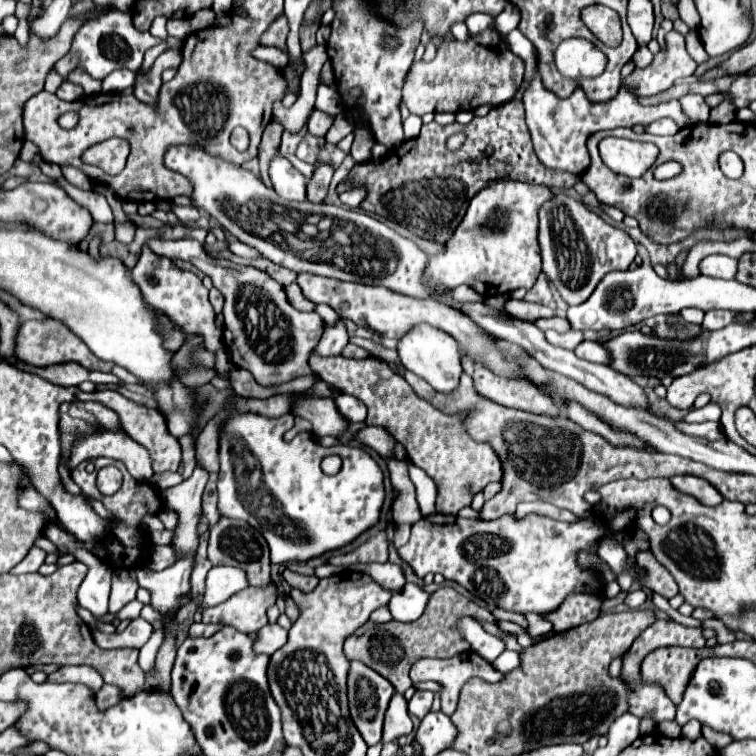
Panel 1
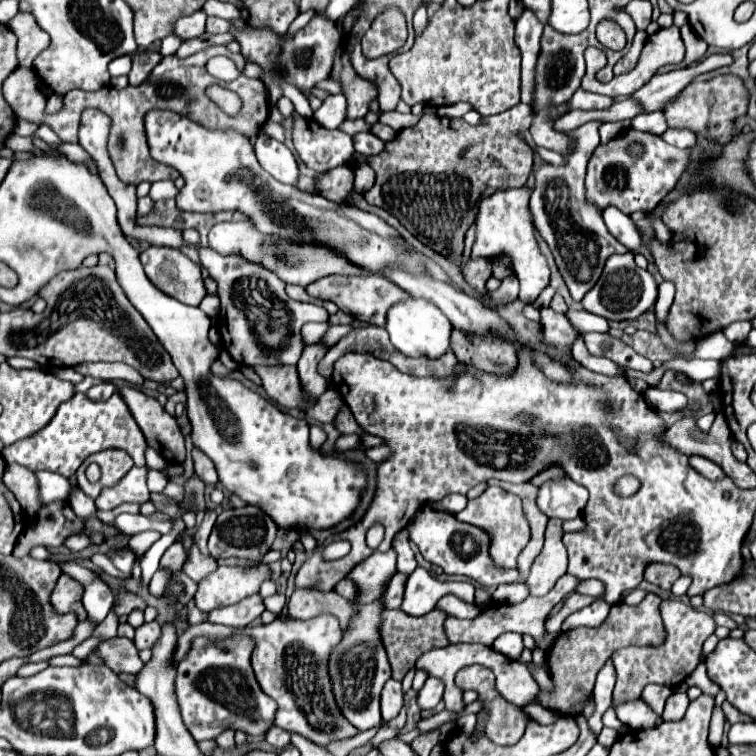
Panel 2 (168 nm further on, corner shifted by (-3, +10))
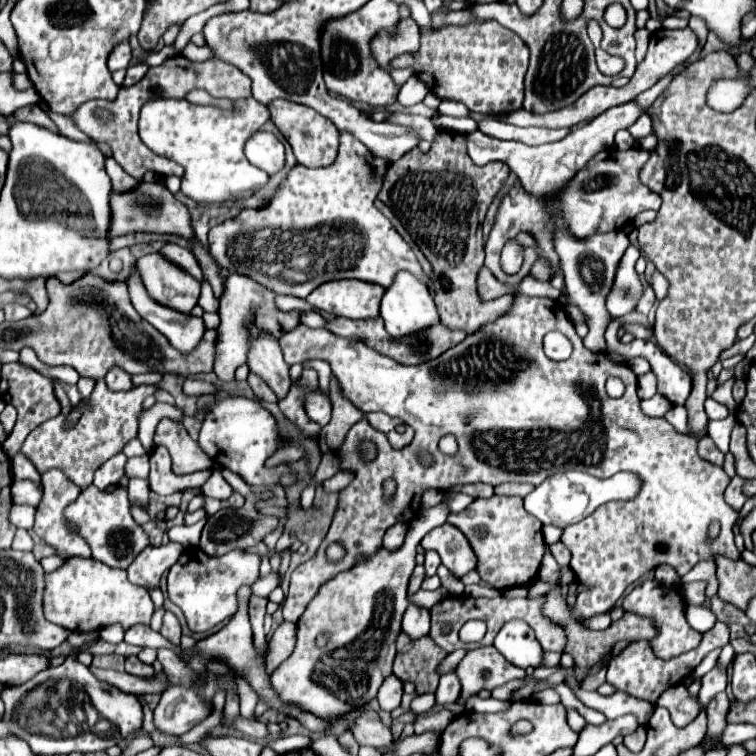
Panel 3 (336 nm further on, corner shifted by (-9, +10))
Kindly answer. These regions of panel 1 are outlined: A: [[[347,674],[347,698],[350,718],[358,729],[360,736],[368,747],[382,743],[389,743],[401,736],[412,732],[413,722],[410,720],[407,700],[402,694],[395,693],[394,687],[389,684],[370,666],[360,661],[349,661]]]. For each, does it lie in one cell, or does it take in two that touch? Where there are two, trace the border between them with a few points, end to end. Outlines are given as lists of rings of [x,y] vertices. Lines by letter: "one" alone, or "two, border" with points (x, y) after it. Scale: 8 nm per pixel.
A: two, border (394, 692), (385, 709), (382, 721), (382, 740)

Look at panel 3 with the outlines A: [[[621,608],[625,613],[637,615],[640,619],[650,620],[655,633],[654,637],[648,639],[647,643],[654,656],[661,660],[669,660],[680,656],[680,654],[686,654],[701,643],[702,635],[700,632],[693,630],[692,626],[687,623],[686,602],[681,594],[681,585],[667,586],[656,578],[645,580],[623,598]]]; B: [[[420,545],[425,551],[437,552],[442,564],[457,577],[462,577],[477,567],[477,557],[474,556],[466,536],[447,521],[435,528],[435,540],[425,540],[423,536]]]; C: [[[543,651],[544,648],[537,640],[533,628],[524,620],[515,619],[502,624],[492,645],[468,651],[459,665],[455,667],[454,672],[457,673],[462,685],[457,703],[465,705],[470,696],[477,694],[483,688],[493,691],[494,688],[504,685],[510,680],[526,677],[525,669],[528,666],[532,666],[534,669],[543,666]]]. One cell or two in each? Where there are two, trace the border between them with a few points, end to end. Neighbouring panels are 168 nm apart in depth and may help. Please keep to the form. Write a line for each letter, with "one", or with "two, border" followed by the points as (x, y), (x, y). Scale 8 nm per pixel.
A: one
B: one
C: two, border (492, 644), (510, 663), (524, 669)

